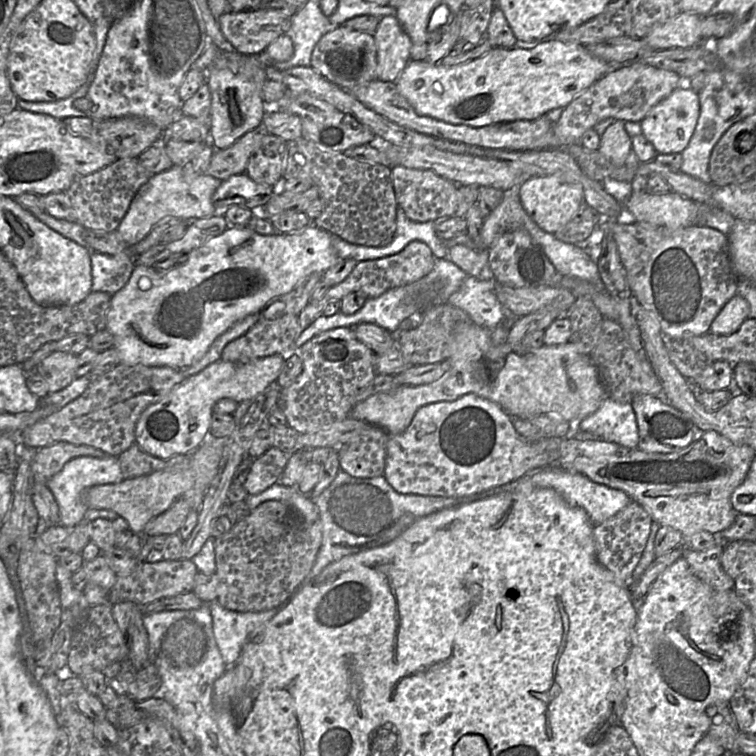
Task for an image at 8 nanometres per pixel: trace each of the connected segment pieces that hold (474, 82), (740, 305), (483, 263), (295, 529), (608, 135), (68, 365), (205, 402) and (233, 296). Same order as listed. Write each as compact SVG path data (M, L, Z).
M543 40L533 48L494 47L465 63L444 66L440 62L410 60L396 80L396 87L417 114L474 128L516 120L535 120L555 108L566 108L584 90L610 71L611 64L592 55L586 46L559 40Z
M736 294L725 304L713 320L710 332L723 336L733 334L749 318L749 314L750 306L748 301Z
M463 245L447 248L447 257L468 276L494 280L488 264L487 250L476 250Z
M279 500L263 502L247 517L239 519L230 531L215 538L216 570L210 575L198 571L193 592L204 603L218 603L226 609L238 612L258 612L277 608L292 596L311 571L321 545L320 519L311 525L306 525L285 502Z
M614 121L601 135L598 148L598 151L615 167L623 166L632 150L632 138L624 125L625 121Z
M53 351L36 366L47 383L48 392L60 391L76 378L77 356Z
M281 354L247 363L217 360L197 374L187 377L141 413L136 423L135 443L146 453L161 459L194 451L209 438L214 404L222 398L231 398L240 403L261 394L276 381L284 361Z
M307 225L299 230L288 233L275 233L272 235L261 235L254 232L247 226L229 226L221 234L209 239L206 243L189 253L180 257L180 261L170 269L157 270L152 266L142 264L135 265L127 284L118 292L112 295L110 307L107 312L106 329L114 337L113 347L117 350L120 363L126 365L144 366L169 366L176 369L185 369L200 360L208 351L217 337L227 331L231 326L254 313L260 313L268 301L290 292L299 283L304 281L312 273L324 273L334 266L340 258L337 256L332 244L332 234L313 225Z

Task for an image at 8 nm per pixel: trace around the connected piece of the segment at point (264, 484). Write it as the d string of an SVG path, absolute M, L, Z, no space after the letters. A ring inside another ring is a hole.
M271 447L262 456L255 458L248 471L243 486L249 495L263 492L278 483L290 453L277 447Z

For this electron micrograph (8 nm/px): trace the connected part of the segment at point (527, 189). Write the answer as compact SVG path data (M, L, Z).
M555 175L531 177L518 187L518 191L525 212L543 231L551 234L562 229L584 202L583 190L579 184L566 182L564 177Z

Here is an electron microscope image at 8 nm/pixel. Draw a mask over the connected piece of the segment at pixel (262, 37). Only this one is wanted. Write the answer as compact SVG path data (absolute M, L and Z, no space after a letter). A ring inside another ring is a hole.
M269 9L227 11L218 19L228 43L242 54L258 54L290 28L290 17Z

